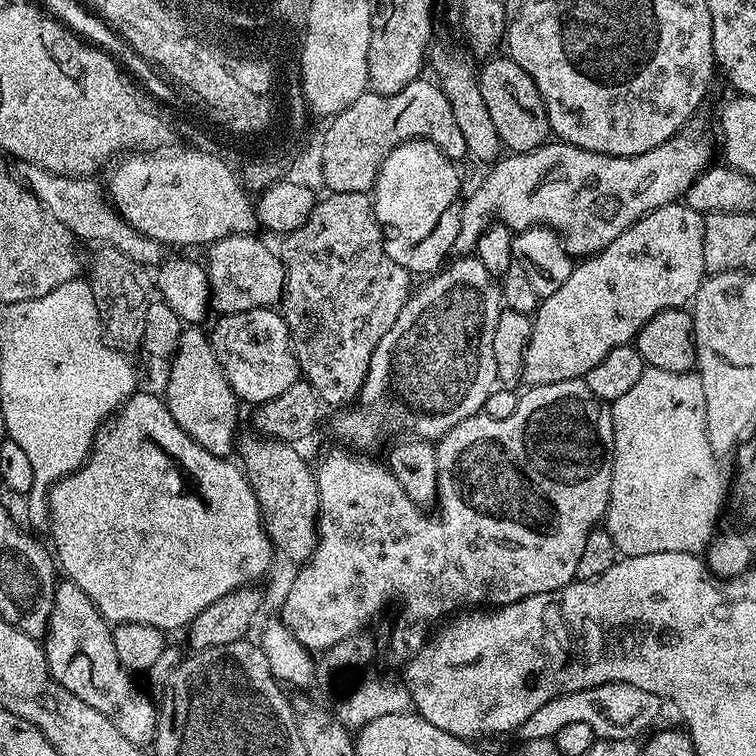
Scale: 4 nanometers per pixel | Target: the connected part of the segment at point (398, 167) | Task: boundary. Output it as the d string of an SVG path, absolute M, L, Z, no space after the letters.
M407 140L386 154L378 170L370 193L372 209L384 235L386 254L409 274L435 273L453 255L462 207L460 172L456 168L434 142Z

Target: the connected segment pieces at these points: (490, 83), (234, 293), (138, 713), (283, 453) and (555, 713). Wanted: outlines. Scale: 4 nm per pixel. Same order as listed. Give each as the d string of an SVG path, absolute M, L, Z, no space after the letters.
M496 54L479 65L478 79L482 90L482 99L486 101L486 110L490 110L490 118L498 129L501 145L509 153L529 152L549 143L550 129L548 115L542 94L538 86L534 86L534 78L518 66L507 54Z
M249 234L247 236L227 236L207 245L208 260L208 289L212 291L213 309L217 313L229 316L245 312L247 308L270 308L281 303L284 295L284 262L279 255L276 256L259 240L259 235Z
M65 579L56 585L48 631L42 643L50 674L62 687L70 690L70 694L82 698L82 702L94 706L94 710L106 714L106 718L110 718L110 722L114 722L114 726L118 726L118 730L123 736L130 738L130 742L148 746L155 741L158 708L152 705L151 698L132 681L135 680L133 673L124 668L122 662L118 662L109 621L105 620L104 615L96 609L94 602L90 602L88 595L70 579Z
M251 434L241 435L238 440L239 463L242 471L252 483L252 489L256 495L256 501L260 507L260 518L264 521L264 530L268 533L268 539L272 541L273 549L284 551L288 560L293 560L296 566L310 559L316 549L316 523L318 522L318 486L313 465L307 464L300 457L300 452L295 443L286 440L270 440L266 436Z
M622 683L600 684L584 691L568 692L566 695L551 699L538 708L517 729L517 735L521 741L538 740L555 737L562 726L570 722L585 722L594 730L597 739L628 739L636 738L658 716L662 705L661 697L652 691L644 690L628 683L628 700L624 696Z

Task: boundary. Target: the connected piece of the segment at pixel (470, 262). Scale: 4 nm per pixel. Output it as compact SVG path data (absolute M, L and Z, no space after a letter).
M468 254L456 259L441 267L425 288L417 287L409 295L398 318L394 318L394 326L382 334L382 342L378 342L374 358L370 358L370 370L360 395L351 406L341 407L337 411L340 413L332 420L332 432L340 439L337 441L347 442L353 449L368 454L373 451L371 448L378 447L412 416L411 431L422 440L435 442L451 428L458 426L458 422L477 415L483 409L498 384L494 362L494 330L498 327L502 311L502 288L497 277L492 276L475 255Z

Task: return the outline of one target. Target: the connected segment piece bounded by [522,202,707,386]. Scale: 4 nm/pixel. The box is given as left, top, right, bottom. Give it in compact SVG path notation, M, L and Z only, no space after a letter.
M686 202L667 204L632 224L602 251L579 261L570 278L566 278L554 294L543 297L532 316L532 333L524 355L523 383L531 386L579 380L594 370L612 348L632 344L654 314L691 305L707 273L704 217Z

